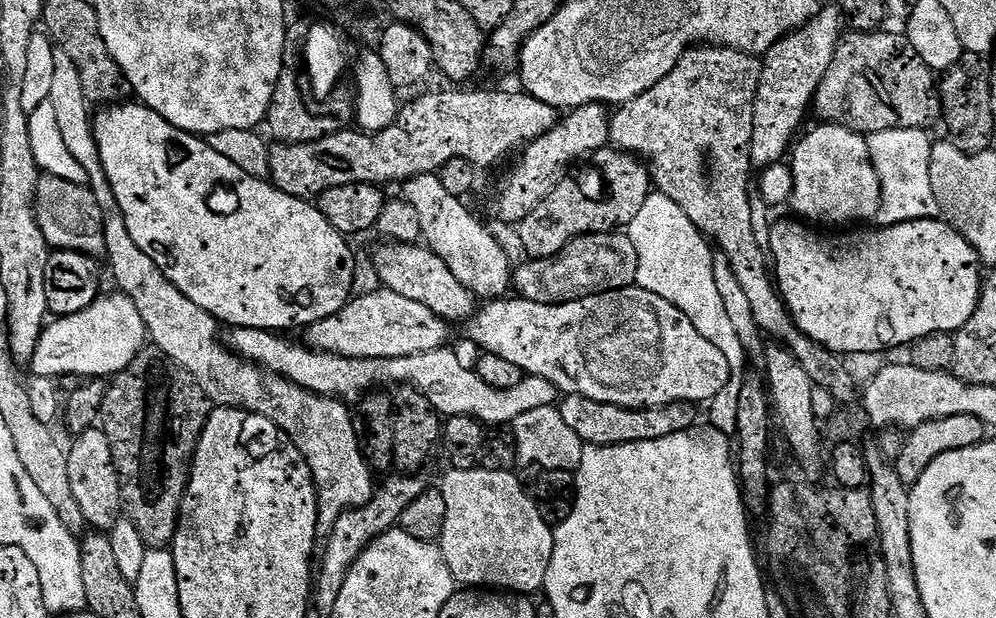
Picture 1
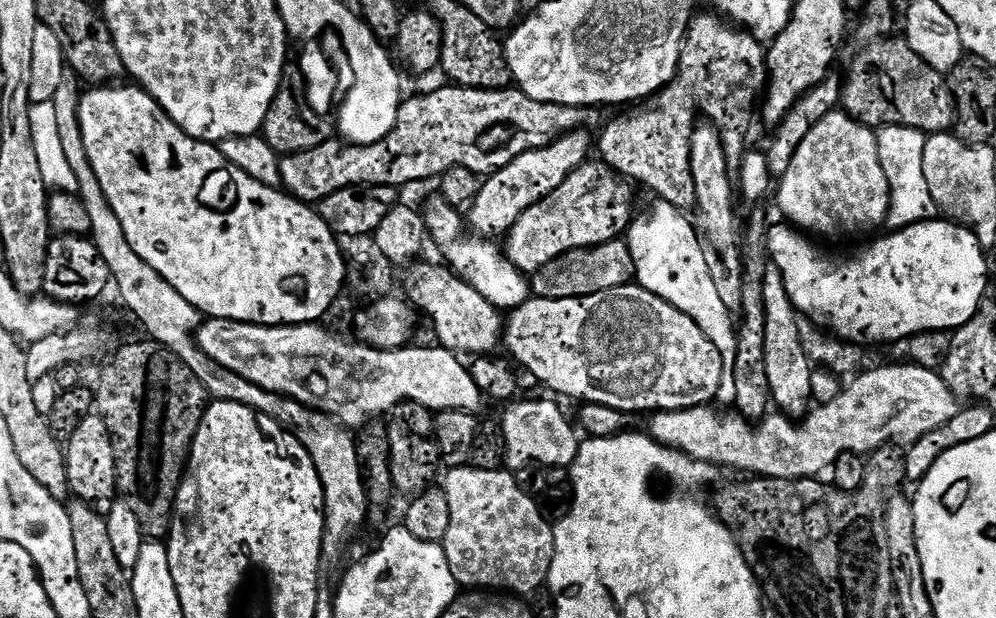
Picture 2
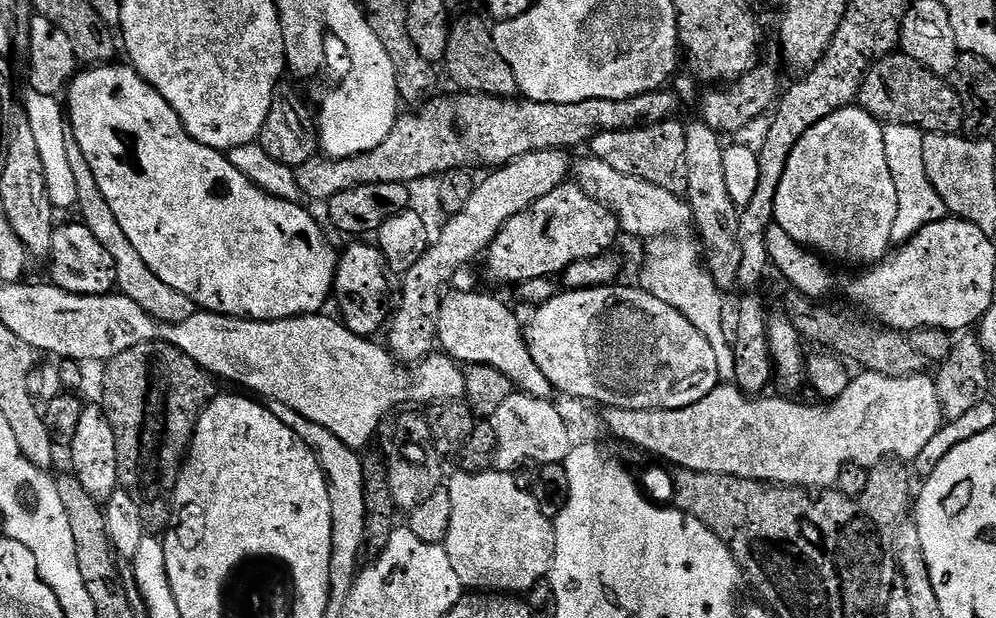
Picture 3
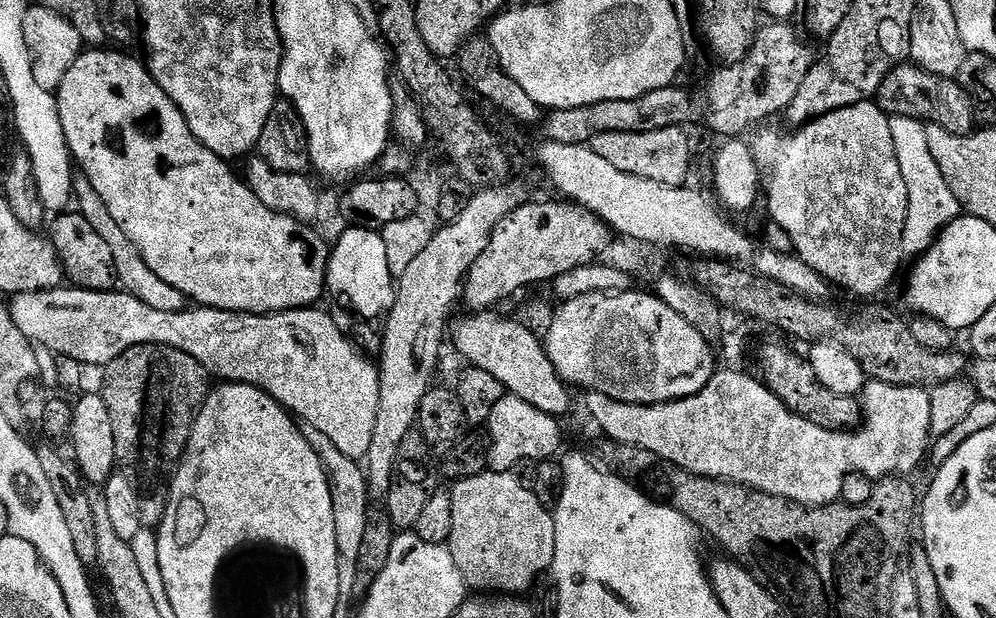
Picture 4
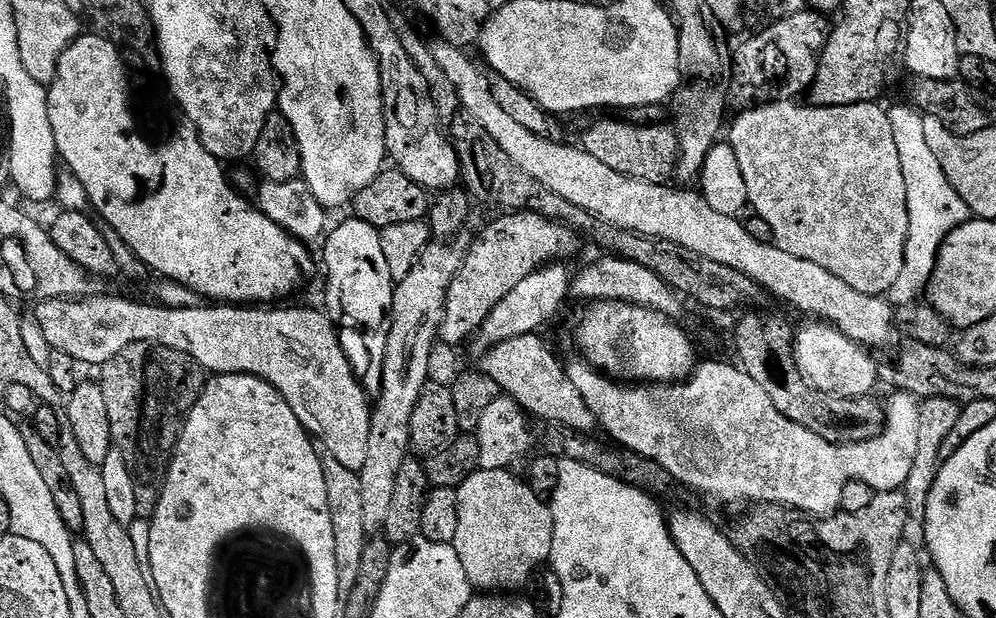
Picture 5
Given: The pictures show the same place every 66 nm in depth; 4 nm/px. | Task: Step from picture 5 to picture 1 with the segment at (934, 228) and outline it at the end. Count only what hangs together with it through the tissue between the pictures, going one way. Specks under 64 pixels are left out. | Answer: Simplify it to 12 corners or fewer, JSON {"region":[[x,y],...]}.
{"region":[[923,128],[867,137],[877,225],[940,216]]}

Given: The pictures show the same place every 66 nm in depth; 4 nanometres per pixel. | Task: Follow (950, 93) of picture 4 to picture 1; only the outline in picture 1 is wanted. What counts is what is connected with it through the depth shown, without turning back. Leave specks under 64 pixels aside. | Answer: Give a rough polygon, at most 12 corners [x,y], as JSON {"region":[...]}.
{"region":[[841,35],[825,124],[931,129],[937,73],[907,35]]}

